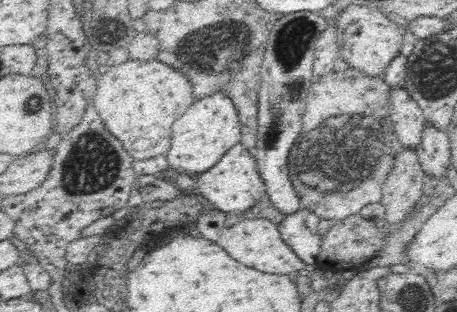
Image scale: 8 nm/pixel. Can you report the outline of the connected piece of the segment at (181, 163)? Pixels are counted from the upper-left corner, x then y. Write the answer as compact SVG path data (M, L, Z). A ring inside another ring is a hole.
M216 92L196 101L176 123L172 131L172 147L168 151L169 167L173 173L204 173L214 167L220 157L236 143L240 144L241 123L236 106L224 92Z

